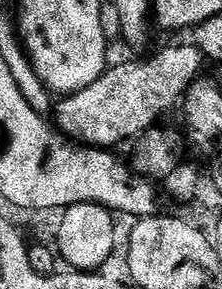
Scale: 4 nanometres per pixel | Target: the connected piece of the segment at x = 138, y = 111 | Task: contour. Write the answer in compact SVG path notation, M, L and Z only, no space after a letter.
M196 45L189 47L165 47L157 56L145 59L142 63L121 63L118 67L110 66L87 89L77 91L74 95L58 98L55 103L55 123L70 139L90 147L116 148L116 143L124 139L136 140L150 127L158 126L160 115L165 115L173 106L180 104L189 92L189 86L202 74L202 50Z

